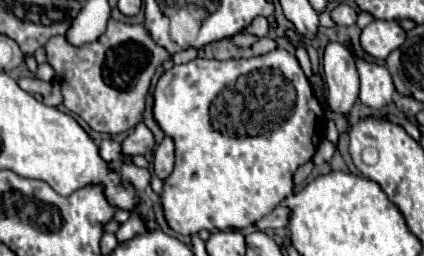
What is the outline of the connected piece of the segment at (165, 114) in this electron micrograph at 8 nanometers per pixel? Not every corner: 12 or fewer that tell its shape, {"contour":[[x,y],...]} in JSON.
{"contour":[[285,50],[163,72],[171,230],[293,192],[325,114]]}

